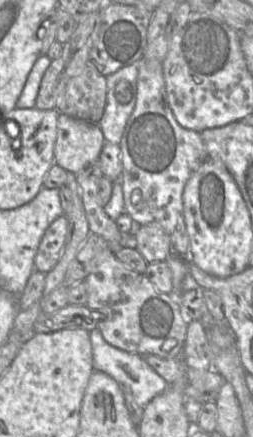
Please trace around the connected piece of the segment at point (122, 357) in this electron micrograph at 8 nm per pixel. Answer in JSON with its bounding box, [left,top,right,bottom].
[89,329,169,408]

